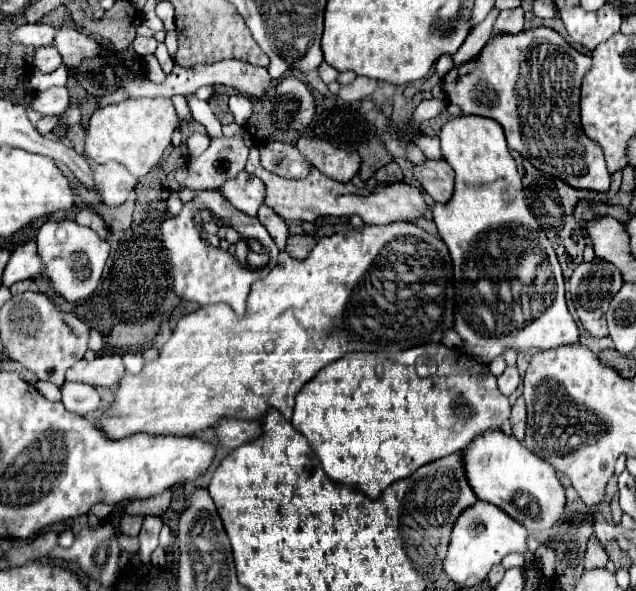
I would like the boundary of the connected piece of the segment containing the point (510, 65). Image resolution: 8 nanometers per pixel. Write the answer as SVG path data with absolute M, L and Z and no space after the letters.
M535 27L521 31L517 35L497 33L489 37L485 47L477 57L463 65L455 65L443 79L443 91L449 103L459 105L465 115L481 115L495 119L507 137L511 149L521 153L537 169L563 179L571 187L607 191L609 189L609 171L605 167L603 151L589 139L581 127L579 99L581 99L581 81L591 67L591 57L573 49L557 31L547 27Z

